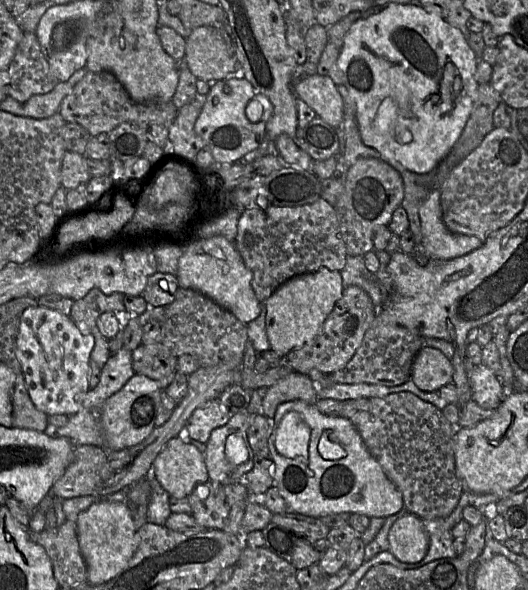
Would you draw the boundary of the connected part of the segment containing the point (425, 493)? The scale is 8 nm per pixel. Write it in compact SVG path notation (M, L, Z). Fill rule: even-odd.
M411 392L390 393L384 397L373 397L369 411L358 411L349 419L359 431L367 449L383 468L386 475L401 491L405 508L421 519L448 517L459 504L464 484L456 473L454 435L457 428L438 409Z

